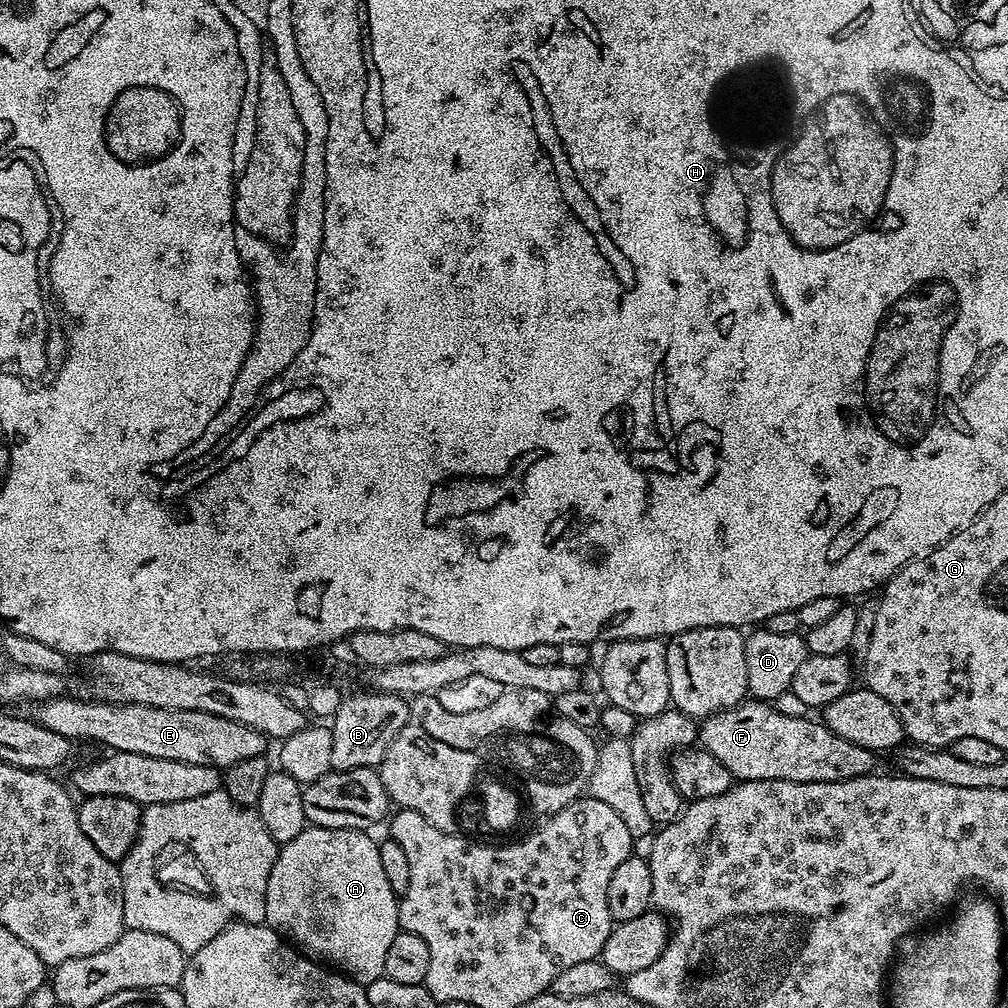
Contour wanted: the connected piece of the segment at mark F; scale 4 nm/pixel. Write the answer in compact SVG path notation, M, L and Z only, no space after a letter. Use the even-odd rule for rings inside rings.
M755 698L745 699L743 702L735 704L734 707L728 708L724 712L716 712L713 716L705 716L698 724L698 744L710 754L714 754L714 758L718 758L718 762L722 762L722 766L726 766L726 770L730 770L733 781L742 780L785 780L786 782L838 782L839 780L849 780L850 778L858 778L859 776L870 776L877 771L876 760L877 753L866 750L862 746L854 746L854 742L846 742L846 738L838 738L838 734L834 734L834 730L830 730L828 725L823 722L815 724L812 718L790 717L782 714L771 703Z

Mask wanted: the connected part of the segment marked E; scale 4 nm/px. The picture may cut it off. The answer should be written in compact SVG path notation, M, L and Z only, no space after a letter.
M65 694L54 700L39 701L30 712L31 719L73 742L93 740L105 744L108 750L170 758L170 762L210 764L221 770L234 762L246 762L246 758L263 757L270 745L269 737L258 730L202 710L166 710L145 704L105 704L103 700L69 698Z

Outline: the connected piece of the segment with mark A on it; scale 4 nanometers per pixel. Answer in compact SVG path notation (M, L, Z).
M305 826L302 834L298 834L298 838L294 838L290 843L283 845L276 853L274 870L270 870L270 882L266 883L266 914L264 918L264 923L268 927L295 945L299 951L307 954L317 962L323 962L327 967L347 976L349 980L355 980L356 983L365 986L384 976L386 953L390 951L390 942L394 942L394 938L402 930L400 927L398 894L390 886L390 882L387 881L386 873L382 871L379 843L375 839L372 841L368 836L371 835L367 831L358 828L318 828L315 826Z

